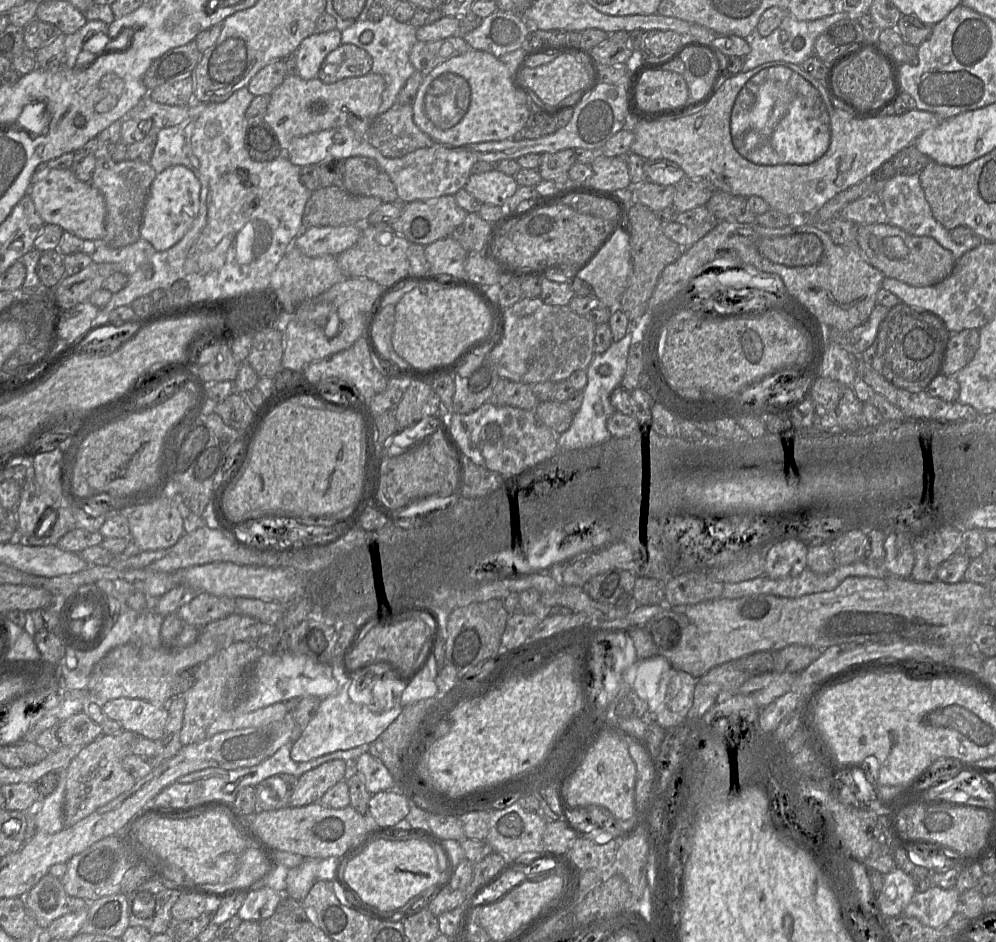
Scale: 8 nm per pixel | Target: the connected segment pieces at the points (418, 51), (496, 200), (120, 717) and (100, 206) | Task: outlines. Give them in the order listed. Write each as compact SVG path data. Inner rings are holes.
M461 34L441 40L416 41L410 51L410 61L416 71L426 75L450 58L471 50Z
M493 169L471 174L464 188L482 204L504 206L518 186L514 176Z
M139 698L111 699L102 708L108 718L121 725L123 731L137 733L152 741L163 736L168 721L165 705L155 705Z
M51 169L39 182L31 184L28 195L45 224L60 226L64 232L81 239L102 242L106 217L104 197L91 183L78 180L72 169Z

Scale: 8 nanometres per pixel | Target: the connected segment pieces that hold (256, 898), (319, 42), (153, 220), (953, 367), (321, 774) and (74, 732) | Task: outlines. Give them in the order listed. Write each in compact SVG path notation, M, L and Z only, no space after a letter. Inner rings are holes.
M264 886L250 891L237 916L242 920L260 922L274 913L283 895L284 893Z
M338 28L306 37L296 50L297 74L306 80L318 77L325 57L342 44L341 40Z
M183 165L171 166L158 173L151 184L144 207L141 238L150 242L158 251L165 251L178 243L191 229L200 211L201 183L193 171Z
M979 329L953 333L947 344L943 374L956 379L956 374L972 360L978 346Z
M340 759L325 762L307 771L298 778L289 806L303 807L319 802L327 790L345 780L350 771L351 766Z
M84 712L74 714L60 722L55 731L60 745L79 745L82 748L103 735L102 727L93 722Z

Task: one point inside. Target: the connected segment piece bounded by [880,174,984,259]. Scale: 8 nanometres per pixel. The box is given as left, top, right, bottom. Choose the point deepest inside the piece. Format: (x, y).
(906, 207)

